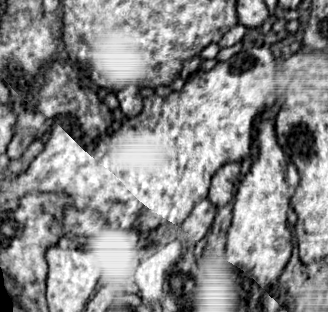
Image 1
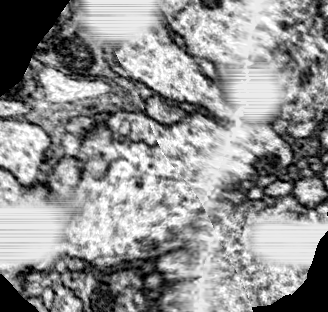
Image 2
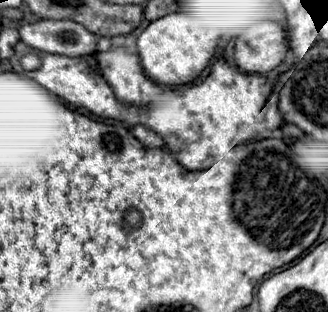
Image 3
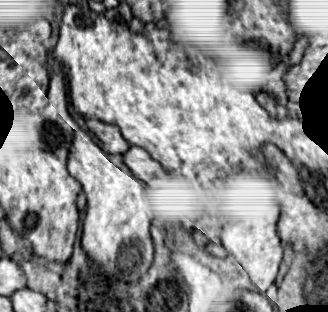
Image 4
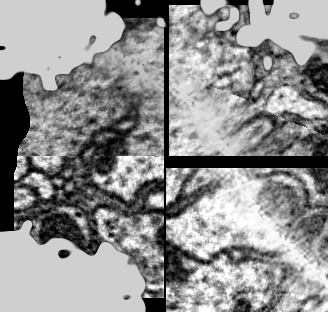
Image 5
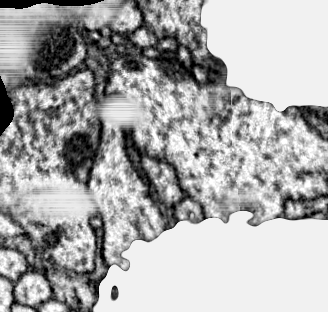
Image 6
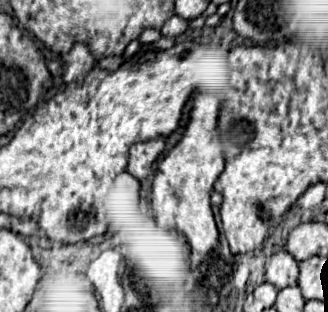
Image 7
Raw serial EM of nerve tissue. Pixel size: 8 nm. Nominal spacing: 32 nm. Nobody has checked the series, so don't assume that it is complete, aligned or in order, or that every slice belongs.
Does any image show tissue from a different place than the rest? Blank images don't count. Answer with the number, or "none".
3

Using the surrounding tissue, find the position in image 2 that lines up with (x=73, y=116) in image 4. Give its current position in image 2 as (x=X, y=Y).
(x=196, y=108)

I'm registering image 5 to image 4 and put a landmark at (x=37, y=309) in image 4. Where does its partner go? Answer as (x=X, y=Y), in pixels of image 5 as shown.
(x=322, y=308)

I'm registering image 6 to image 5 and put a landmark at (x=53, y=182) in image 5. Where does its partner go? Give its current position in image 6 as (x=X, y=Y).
(x=102, y=28)

